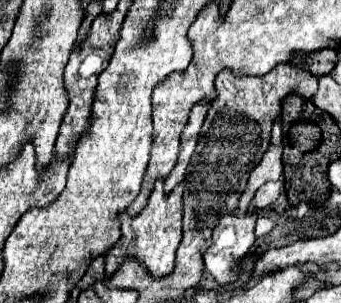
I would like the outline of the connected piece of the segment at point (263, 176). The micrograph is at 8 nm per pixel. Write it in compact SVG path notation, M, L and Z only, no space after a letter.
M277 117L273 121L273 131L271 131L271 143L259 161L259 165L251 171L247 187L239 199L239 211L245 213L255 191L267 183L267 181L277 181L283 175L283 163L281 163L281 153L283 153L283 143L281 143L281 119Z

